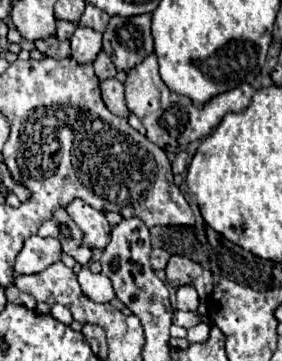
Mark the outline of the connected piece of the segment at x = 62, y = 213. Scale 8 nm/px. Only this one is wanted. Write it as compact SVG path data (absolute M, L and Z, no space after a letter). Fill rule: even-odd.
M55 208L53 216L39 228L39 236L53 236L61 242L63 252L73 256L77 264L87 266L93 252L83 244L83 232L79 226L71 220L65 208Z

